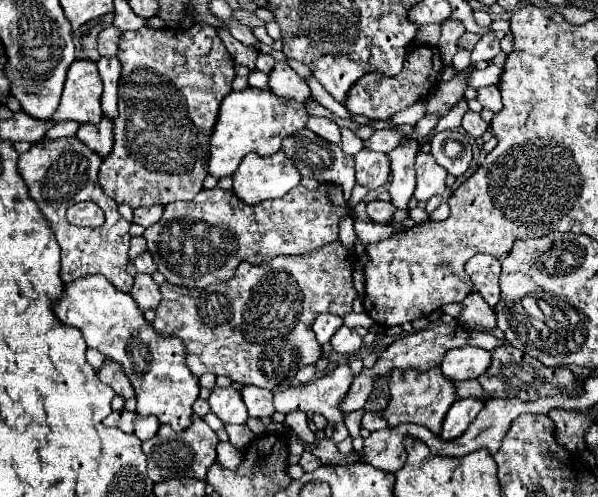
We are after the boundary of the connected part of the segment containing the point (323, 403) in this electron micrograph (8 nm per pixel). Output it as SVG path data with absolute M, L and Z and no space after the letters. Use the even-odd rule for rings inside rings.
M344 364L344 366L338 366L336 370L328 372L326 376L318 378L318 380L312 380L312 382L306 382L306 384L296 384L296 386L290 386L286 390L276 392L274 406L276 406L278 412L294 412L295 410L300 410L302 412L312 412L312 414L321 414L328 420L328 424L334 428L332 440L334 442L342 442L342 440L348 438L348 430L344 426L344 416L338 410L338 402L348 392L350 382L352 382L352 374L350 374L350 368Z

